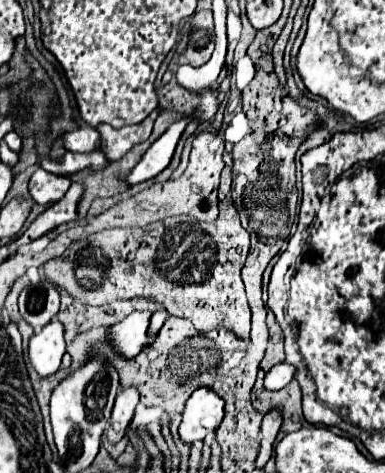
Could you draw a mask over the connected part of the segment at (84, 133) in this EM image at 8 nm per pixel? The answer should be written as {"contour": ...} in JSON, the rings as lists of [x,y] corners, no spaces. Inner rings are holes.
{"contour":[[[81,124],[75,130],[69,130],[63,134],[63,148],[69,152],[91,152],[97,148],[97,130]]]}

